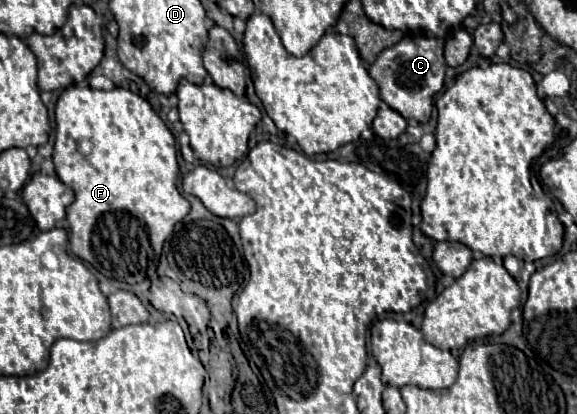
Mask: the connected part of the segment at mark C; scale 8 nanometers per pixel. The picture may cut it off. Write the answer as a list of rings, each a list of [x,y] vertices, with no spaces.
[[[409,35],[403,37],[397,45],[383,49],[375,63],[369,67],[369,75],[379,85],[381,99],[397,113],[403,113],[405,119],[417,119],[419,123],[429,121],[433,109],[433,95],[441,91],[447,69],[443,59],[443,45],[445,41],[439,37]]]

